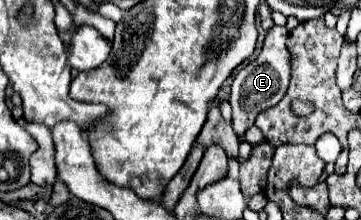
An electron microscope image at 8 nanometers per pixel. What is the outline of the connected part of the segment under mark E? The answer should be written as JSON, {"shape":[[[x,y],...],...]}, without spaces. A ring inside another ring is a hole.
{"shape":[[[273,26],[267,36],[261,54],[249,62],[243,70],[237,72],[233,84],[231,84],[231,108],[233,108],[233,130],[241,138],[253,124],[259,112],[275,106],[287,92],[289,86],[289,68],[291,68],[291,56],[285,48],[287,42],[287,28],[285,26]]]}

